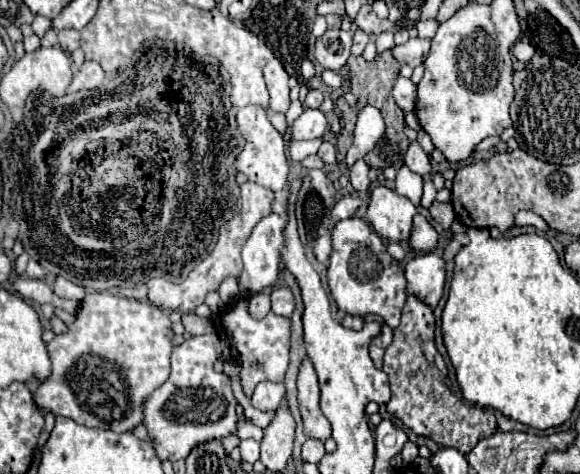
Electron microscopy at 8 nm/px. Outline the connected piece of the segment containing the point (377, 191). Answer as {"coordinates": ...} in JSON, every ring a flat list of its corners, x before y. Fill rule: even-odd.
{"coordinates":[[378,186,374,188,368,204,366,218,370,226,384,240,406,242,412,232,412,216,416,208,404,196,398,196,394,190]]}

